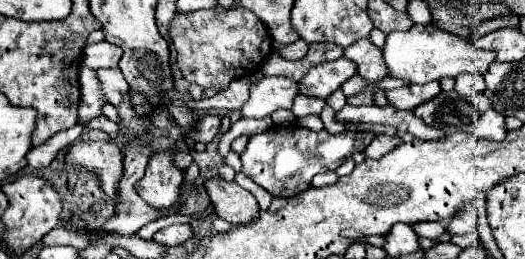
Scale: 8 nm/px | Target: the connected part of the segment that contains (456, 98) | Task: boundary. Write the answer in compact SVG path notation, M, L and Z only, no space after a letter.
M450 91L450 93L440 93L436 95L432 101L428 103L422 103L420 107L414 109L414 115L420 117L426 125L430 127L436 127L436 129L442 129L446 135L450 133L456 133L456 131L468 131L480 139L488 139L488 141L502 141L504 135L506 135L506 127L504 127L504 115L496 113L492 107L488 107L486 111L478 111L470 99L466 97L460 97L456 91Z

